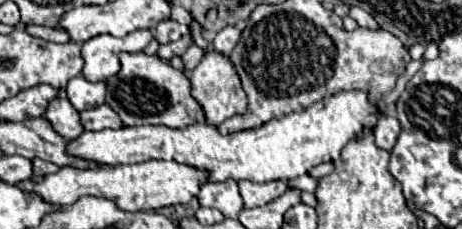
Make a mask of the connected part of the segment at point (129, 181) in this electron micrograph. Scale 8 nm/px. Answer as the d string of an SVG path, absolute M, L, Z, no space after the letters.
M142 161L134 165L96 165L90 169L78 169L78 167L62 167L54 175L44 175L42 181L26 179L18 181L16 187L20 187L24 193L36 193L42 197L46 203L58 205L58 207L68 207L72 205L78 197L84 195L94 195L102 197L108 201L114 201L118 209L124 211L146 211L150 209L160 209L166 205L186 205L192 197L198 195L200 187L206 183L208 175L204 171L196 171L194 167L176 163L176 161Z

